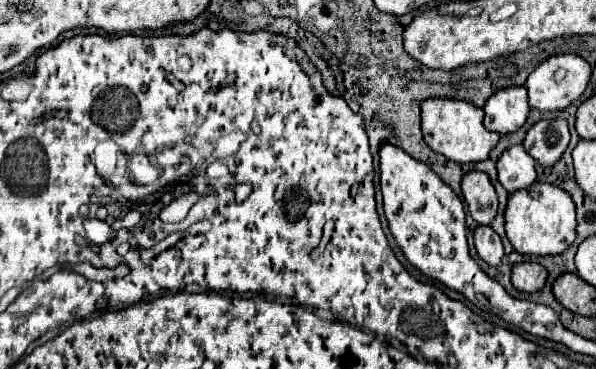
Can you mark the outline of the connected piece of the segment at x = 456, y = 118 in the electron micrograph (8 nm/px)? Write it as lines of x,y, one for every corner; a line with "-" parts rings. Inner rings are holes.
427,98
421,106
421,130
423,138
431,150
443,154
445,158
457,164
473,164
489,158
489,152
499,142
497,132
489,132
483,126
483,110
463,102
463,100
447,100
447,98

